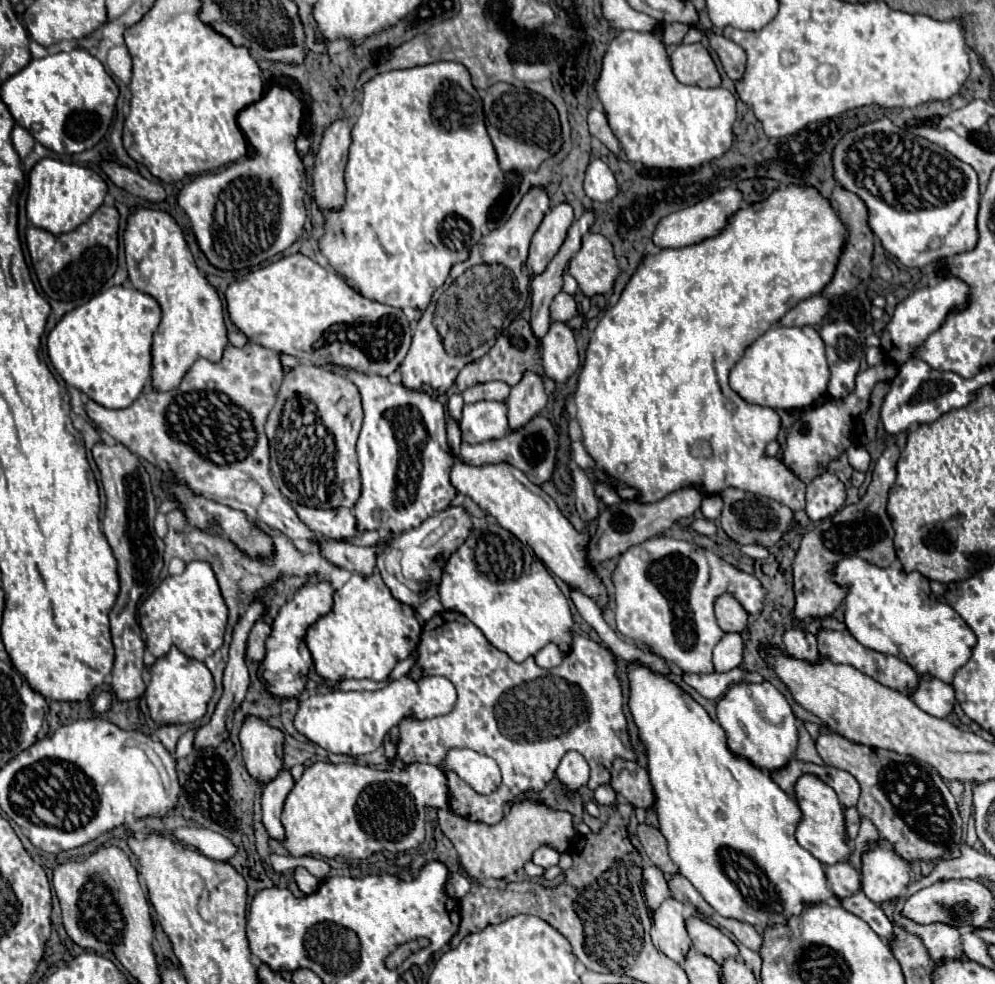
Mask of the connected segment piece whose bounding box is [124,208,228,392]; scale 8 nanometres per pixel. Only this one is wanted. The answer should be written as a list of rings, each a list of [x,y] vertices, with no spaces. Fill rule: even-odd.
[[[138,208],[124,232],[128,276],[136,290],[150,294],[162,308],[162,322],[152,342],[152,386],[158,392],[174,390],[198,358],[220,362],[228,346],[222,302],[194,264],[184,234],[174,218],[152,208]]]

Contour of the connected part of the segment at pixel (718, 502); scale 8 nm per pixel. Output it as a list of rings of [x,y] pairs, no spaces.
[[[719,495],[705,496],[700,510],[703,516],[708,520],[715,520],[720,517],[723,507],[723,501]]]

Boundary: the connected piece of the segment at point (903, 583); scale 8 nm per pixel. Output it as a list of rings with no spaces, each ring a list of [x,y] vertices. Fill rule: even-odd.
[[[846,558],[836,564],[834,580],[840,586],[848,588],[846,596],[846,626],[850,634],[864,644],[866,648],[872,648],[882,654],[892,654],[900,658],[902,662],[908,662],[918,674],[926,674],[932,678],[938,678],[946,684],[952,684],[952,678],[958,668],[962,668],[976,646],[976,634],[974,630],[962,620],[962,616],[948,604],[940,602],[932,590],[928,578],[924,578],[920,572],[904,572],[900,561],[895,560],[887,568],[878,568],[872,564],[866,564],[860,558]]]

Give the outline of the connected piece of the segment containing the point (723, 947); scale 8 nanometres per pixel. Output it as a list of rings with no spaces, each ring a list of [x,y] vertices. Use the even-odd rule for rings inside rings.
[[[690,916],[690,918],[686,918],[686,930],[692,940],[692,946],[698,952],[710,956],[714,962],[720,964],[726,958],[738,956],[736,944],[726,934],[722,934],[716,926],[708,924],[706,920]]]

